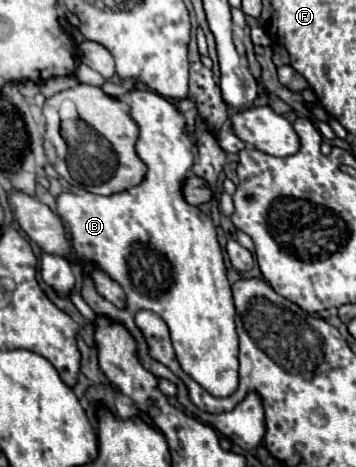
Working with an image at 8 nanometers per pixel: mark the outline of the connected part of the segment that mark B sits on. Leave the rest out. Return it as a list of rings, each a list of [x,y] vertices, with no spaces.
[[[133,90],[129,94],[129,106],[131,106],[131,114],[133,118],[137,120],[141,132],[139,132],[139,142],[137,142],[137,154],[143,158],[143,162],[147,164],[147,174],[145,174],[145,180],[139,184],[139,186],[133,186],[125,192],[119,192],[119,194],[111,194],[111,196],[99,196],[99,194],[93,194],[81,187],[77,187],[75,192],[61,192],[57,196],[57,214],[61,216],[61,220],[69,226],[69,232],[71,232],[71,238],[73,238],[73,248],[75,252],[79,254],[79,258],[87,260],[87,262],[95,262],[101,270],[105,270],[109,274],[111,280],[119,282],[119,286],[125,290],[127,294],[127,308],[125,310],[117,310],[111,302],[107,302],[105,298],[97,298],[97,292],[93,288],[93,282],[89,278],[85,278],[83,282],[83,290],[81,290],[81,296],[83,300],[93,308],[95,314],[99,316],[105,316],[113,322],[119,322],[123,324],[129,332],[131,330],[137,330],[135,326],[135,314],[137,310],[151,310],[155,314],[159,314],[163,318],[163,322],[167,324],[169,328],[169,334],[171,334],[171,342],[173,342],[173,348],[175,348],[175,354],[177,354],[177,360],[183,368],[183,372],[187,376],[191,376],[199,386],[203,386],[209,394],[213,396],[231,396],[235,390],[237,390],[239,384],[239,338],[237,332],[235,332],[235,304],[233,304],[233,296],[231,296],[231,286],[227,282],[227,276],[225,276],[225,264],[223,264],[223,254],[221,254],[221,248],[219,248],[219,242],[217,242],[217,232],[215,232],[215,226],[211,220],[203,220],[203,212],[197,208],[197,206],[189,206],[183,198],[183,192],[181,192],[181,184],[183,184],[183,178],[187,176],[187,170],[191,170],[193,166],[193,140],[189,134],[183,132],[185,128],[185,118],[181,112],[177,112],[175,104],[171,104],[169,100],[165,100],[163,96],[155,94],[155,92],[149,92],[149,90]]]

